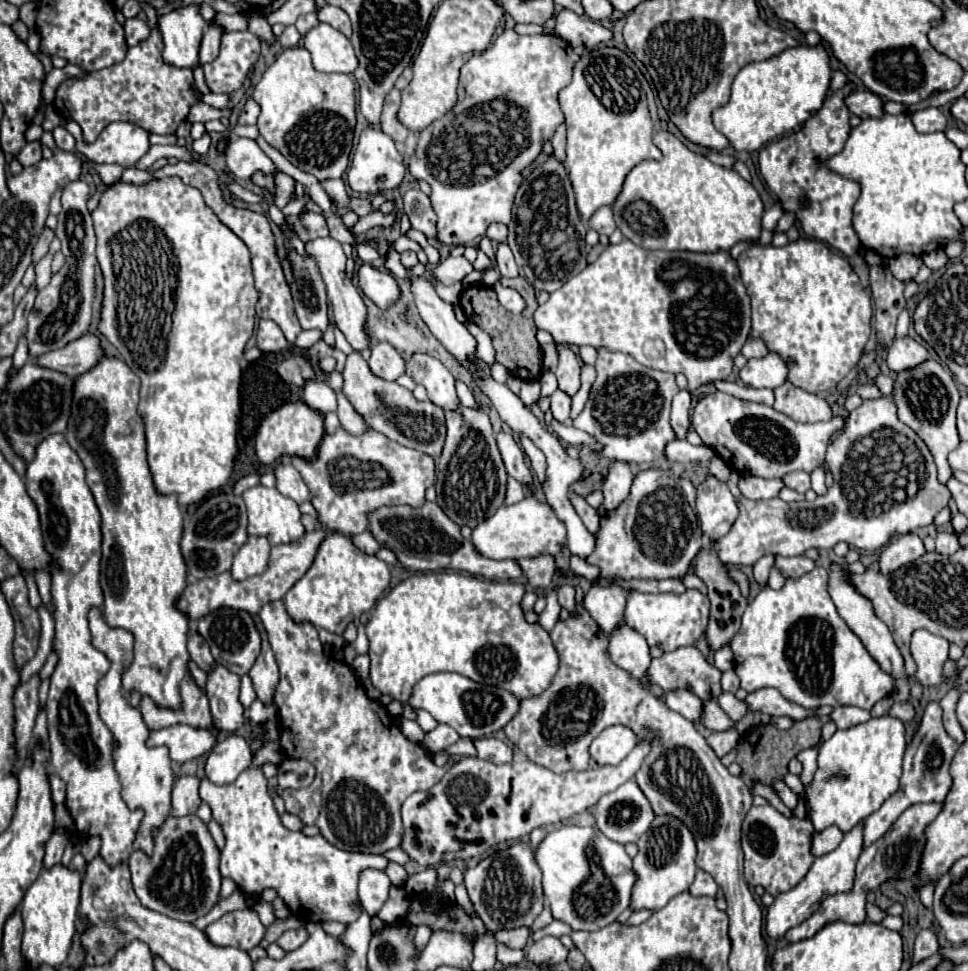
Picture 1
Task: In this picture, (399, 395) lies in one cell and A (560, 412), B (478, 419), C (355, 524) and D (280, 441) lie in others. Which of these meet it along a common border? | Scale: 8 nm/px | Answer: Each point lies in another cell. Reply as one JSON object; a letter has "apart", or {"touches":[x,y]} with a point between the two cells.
{"A":"apart","B":{"touches":[445,435]},"C":{"touches":[402,444]},"D":"apart"}

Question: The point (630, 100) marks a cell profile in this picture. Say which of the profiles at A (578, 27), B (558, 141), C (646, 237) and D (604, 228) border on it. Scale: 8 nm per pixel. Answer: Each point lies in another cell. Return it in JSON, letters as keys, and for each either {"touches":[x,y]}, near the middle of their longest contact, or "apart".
{"A":{"touches":[596,46]},"B":{"touches":[566,143]},"C":{"touches":[640,162]},"D":{"touches":[596,210]}}

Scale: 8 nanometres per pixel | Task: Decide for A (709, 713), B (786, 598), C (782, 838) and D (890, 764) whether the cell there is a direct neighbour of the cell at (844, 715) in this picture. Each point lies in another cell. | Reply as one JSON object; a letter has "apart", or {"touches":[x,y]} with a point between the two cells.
{"A":"apart","B":{"touches":[851,705]},"C":"apart","D":{"touches":[853,725]}}

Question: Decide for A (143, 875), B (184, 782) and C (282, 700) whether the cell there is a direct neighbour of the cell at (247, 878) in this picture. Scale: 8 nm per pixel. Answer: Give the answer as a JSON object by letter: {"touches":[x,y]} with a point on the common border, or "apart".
{"A":{"touches":[218,865]},"B":{"touches":[199,793]},"C":{"touches":[348,850]}}

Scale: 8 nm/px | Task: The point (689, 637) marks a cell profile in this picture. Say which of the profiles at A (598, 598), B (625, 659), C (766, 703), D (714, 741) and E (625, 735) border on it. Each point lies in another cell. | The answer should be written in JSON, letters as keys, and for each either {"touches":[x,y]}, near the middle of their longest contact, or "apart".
{"A":{"touches":[625,606]},"B":{"touches":[638,632]},"C":"apart","D":"apart","E":"apart"}

